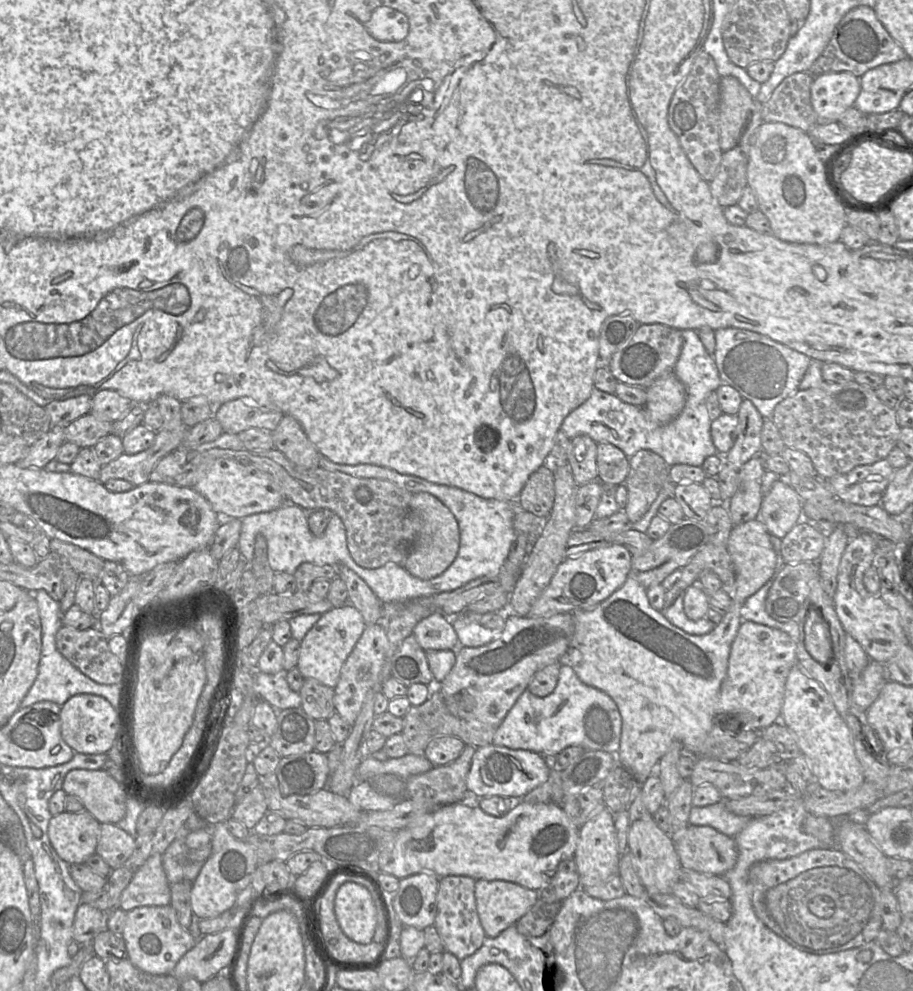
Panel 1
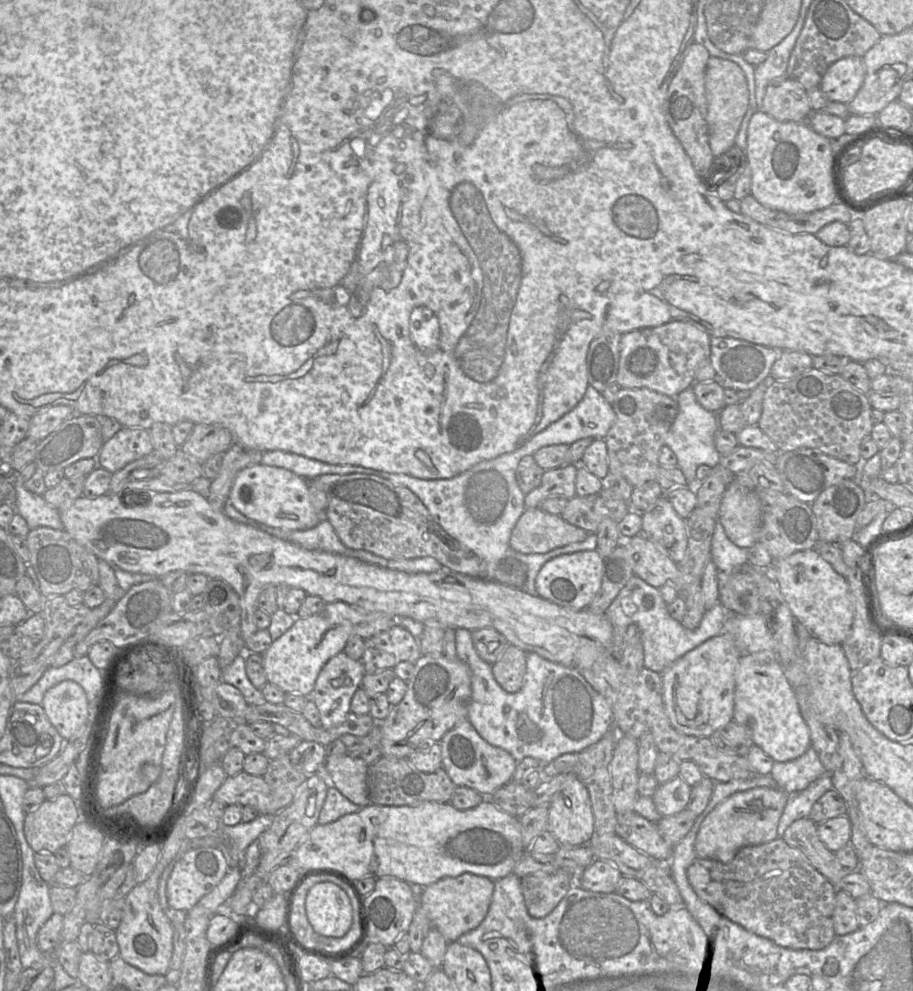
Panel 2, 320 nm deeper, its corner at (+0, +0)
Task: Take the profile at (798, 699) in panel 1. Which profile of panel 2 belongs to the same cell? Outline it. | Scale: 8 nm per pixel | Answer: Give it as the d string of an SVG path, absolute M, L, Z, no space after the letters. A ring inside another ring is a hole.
M772 651L741 654L735 672L732 721L748 725L754 744L775 762L796 759L811 746L810 731L800 712L796 693Z

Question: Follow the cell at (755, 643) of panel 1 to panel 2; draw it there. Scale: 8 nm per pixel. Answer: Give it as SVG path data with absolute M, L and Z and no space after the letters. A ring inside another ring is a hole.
M728 633L708 639L660 673L666 715L674 729L695 737L710 737L733 719L735 672L742 652Z

